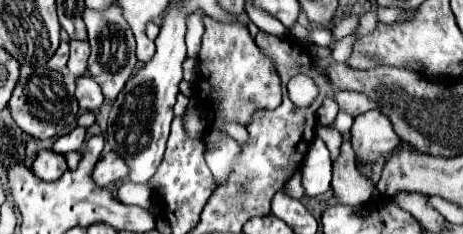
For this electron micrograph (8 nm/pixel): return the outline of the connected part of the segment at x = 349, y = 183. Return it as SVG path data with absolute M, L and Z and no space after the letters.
M343 139L341 145L341 161L333 167L333 197L337 203L345 205L363 205L375 197L379 197L375 183L357 169L355 153L351 149L351 141Z

